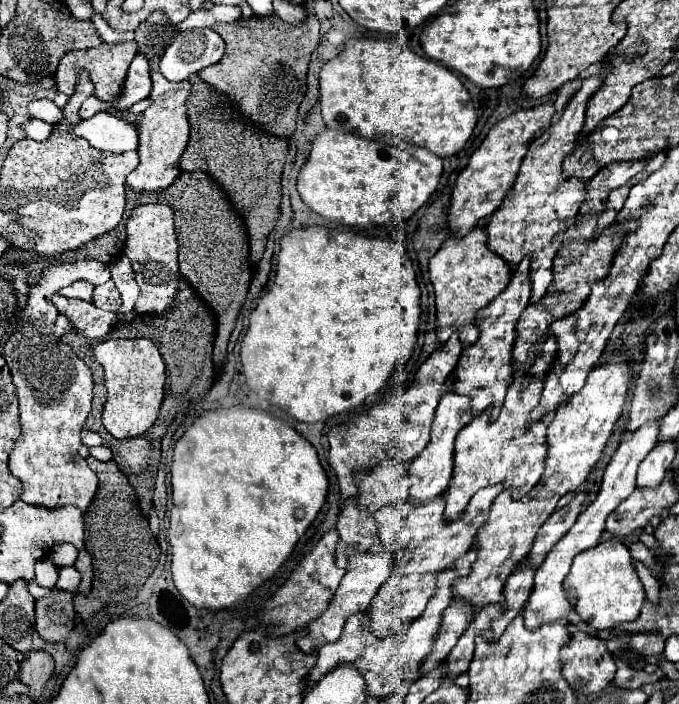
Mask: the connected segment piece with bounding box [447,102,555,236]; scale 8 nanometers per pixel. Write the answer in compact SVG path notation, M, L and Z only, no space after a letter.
M545 102L545 104L535 106L533 110L523 110L523 112L511 114L489 130L487 138L471 154L469 164L455 180L453 194L451 194L451 206L449 206L449 214L447 214L449 234L465 236L471 228L475 228L479 224L479 220L487 218L489 214L493 214L499 208L501 200L505 198L507 190L511 190L511 186L517 178L521 160L527 154L529 144L551 126L553 114L555 114L555 106L551 102Z

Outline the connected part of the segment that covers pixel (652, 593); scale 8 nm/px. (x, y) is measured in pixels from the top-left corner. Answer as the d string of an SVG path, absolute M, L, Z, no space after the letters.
M633 560L633 564L635 564L635 570L637 570L637 574L639 574L639 580L643 582L643 588L645 588L647 600L657 602L657 598L659 598L659 584L657 584L657 578L647 570L647 566L645 566L643 562Z

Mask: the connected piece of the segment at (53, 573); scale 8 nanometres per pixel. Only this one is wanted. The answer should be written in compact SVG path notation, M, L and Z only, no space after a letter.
M43 558L35 564L35 580L39 586L53 588L57 582L57 576L59 576L59 568L53 564L51 558Z

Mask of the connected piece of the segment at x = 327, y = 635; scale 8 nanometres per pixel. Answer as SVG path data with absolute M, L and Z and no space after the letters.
M349 548L349 554L347 554L347 574L343 576L331 604L327 606L327 610L311 620L307 626L305 626L305 636L297 640L297 648L305 654L311 654L315 648L327 644L327 642L335 642L335 638L339 638L341 630L343 630L343 624L345 620L351 616L351 614L359 614L359 612L365 612L369 608L369 602L373 600L373 596L377 594L379 586L389 578L391 574L391 554L389 552L381 552L381 554L369 554L369 552L355 552L353 548Z

